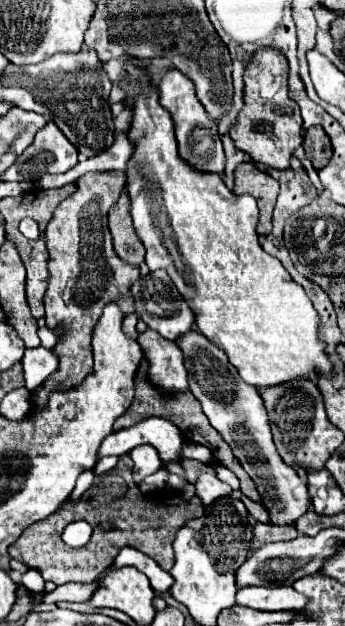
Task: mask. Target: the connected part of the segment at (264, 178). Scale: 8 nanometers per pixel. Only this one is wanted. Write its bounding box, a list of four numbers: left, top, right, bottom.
[234,162,278,234]

